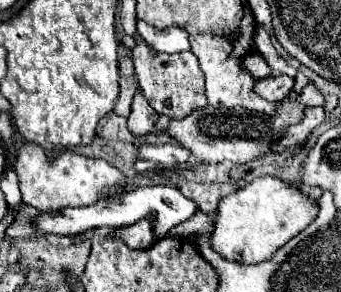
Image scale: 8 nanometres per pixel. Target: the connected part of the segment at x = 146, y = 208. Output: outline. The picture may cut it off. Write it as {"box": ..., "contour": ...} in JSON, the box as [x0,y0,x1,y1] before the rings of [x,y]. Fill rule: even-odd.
{"box":[37,185,197,239],"contour":[[[149,185],[149,187],[139,187],[135,191],[127,191],[121,195],[111,195],[107,199],[101,199],[89,207],[81,209],[61,209],[61,211],[49,211],[41,213],[37,217],[37,229],[39,233],[55,233],[55,235],[79,235],[89,229],[97,227],[129,227],[137,221],[149,221],[155,239],[161,239],[169,233],[171,227],[187,221],[193,217],[197,211],[197,203],[189,197],[185,197],[177,187],[173,185]]]}

